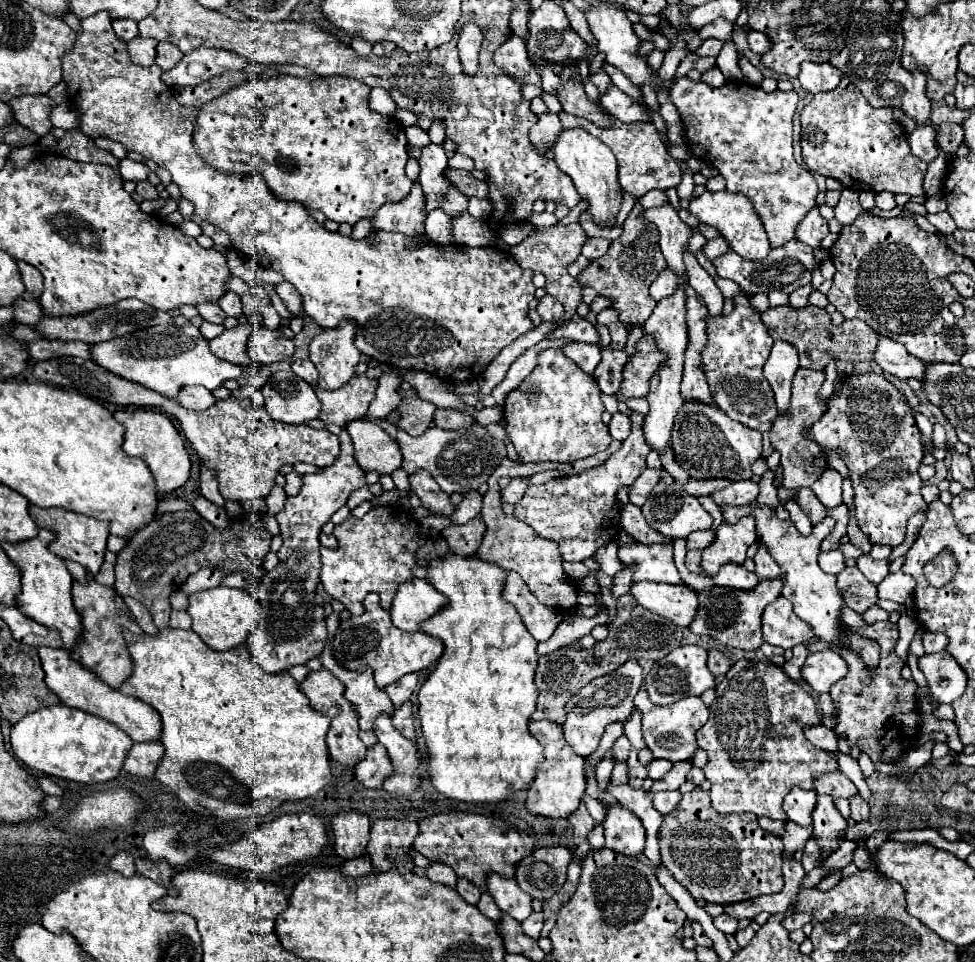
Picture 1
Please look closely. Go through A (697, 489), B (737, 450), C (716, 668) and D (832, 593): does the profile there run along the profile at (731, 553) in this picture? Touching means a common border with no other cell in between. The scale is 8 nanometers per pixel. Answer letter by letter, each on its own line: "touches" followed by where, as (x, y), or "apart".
A: apart
B: apart
C: apart
D: touches (740, 519)

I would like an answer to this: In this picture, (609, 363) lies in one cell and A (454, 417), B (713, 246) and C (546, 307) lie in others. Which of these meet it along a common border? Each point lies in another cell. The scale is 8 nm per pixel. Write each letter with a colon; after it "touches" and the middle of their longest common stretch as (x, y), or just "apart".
A: apart
B: apart
C: apart

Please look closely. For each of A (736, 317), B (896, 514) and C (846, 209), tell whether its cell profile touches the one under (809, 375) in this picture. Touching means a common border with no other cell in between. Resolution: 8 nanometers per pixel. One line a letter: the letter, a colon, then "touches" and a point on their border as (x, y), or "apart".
A: touches (774, 422)
B: touches (822, 414)
C: apart

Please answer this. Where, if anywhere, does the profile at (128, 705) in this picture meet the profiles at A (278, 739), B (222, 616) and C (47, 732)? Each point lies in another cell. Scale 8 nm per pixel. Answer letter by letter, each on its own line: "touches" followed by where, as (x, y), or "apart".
A: touches (148, 704)
B: apart
C: touches (100, 718)

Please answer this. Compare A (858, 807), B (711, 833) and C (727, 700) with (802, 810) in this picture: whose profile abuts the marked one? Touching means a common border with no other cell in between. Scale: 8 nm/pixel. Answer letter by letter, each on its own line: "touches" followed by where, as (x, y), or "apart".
A: apart
B: apart
C: touches (788, 793)

